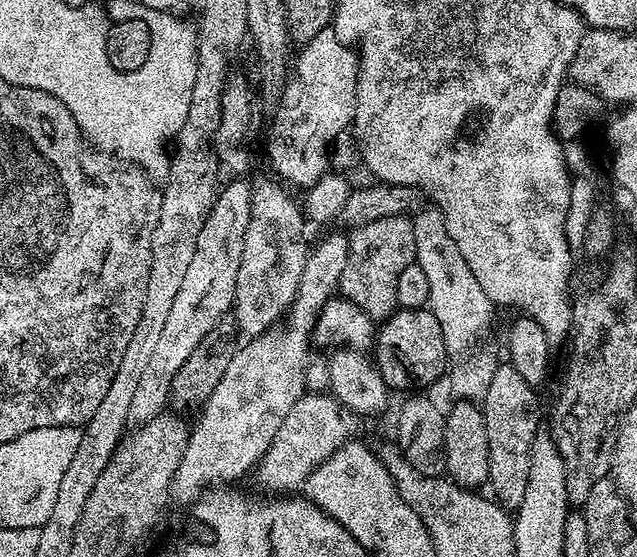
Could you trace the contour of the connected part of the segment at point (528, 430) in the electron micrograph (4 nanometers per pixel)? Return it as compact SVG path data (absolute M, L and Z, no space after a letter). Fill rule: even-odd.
M503 361L498 364L493 373L493 381L489 384L488 392L481 400L483 416L485 417L485 434L489 436L489 477L487 483L491 487L490 494L496 503L508 512L519 510L521 501L525 501L525 484L529 482L529 457L535 436L540 434L539 427L539 399L535 396L536 388L511 367L510 362Z

